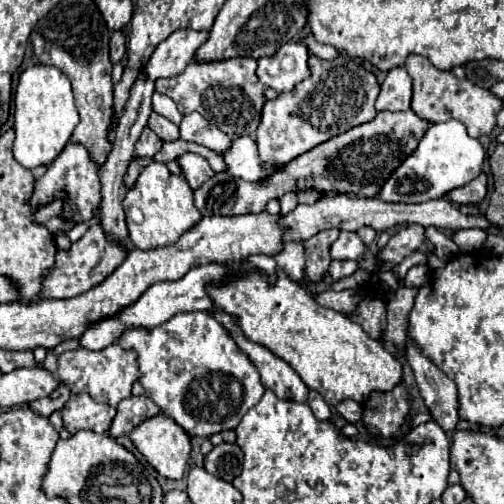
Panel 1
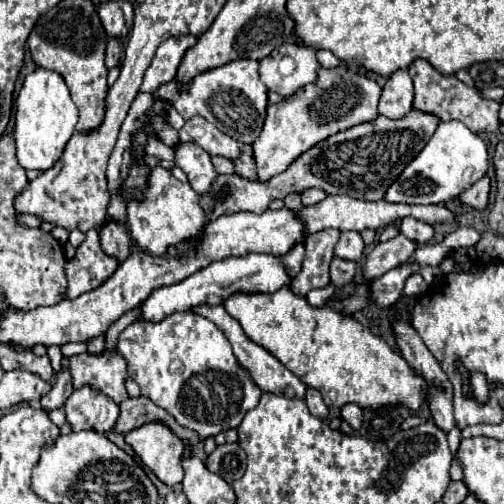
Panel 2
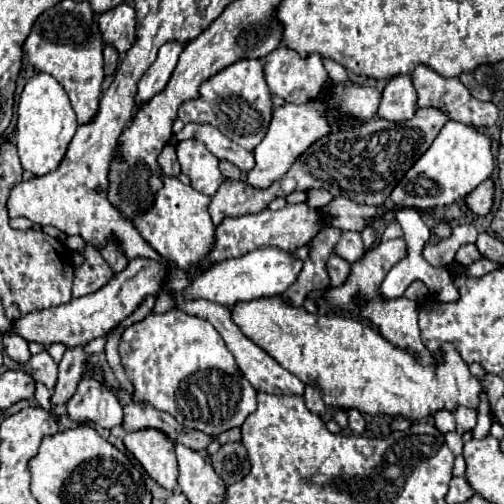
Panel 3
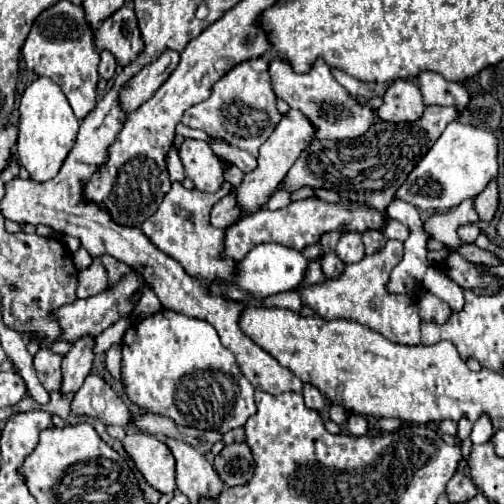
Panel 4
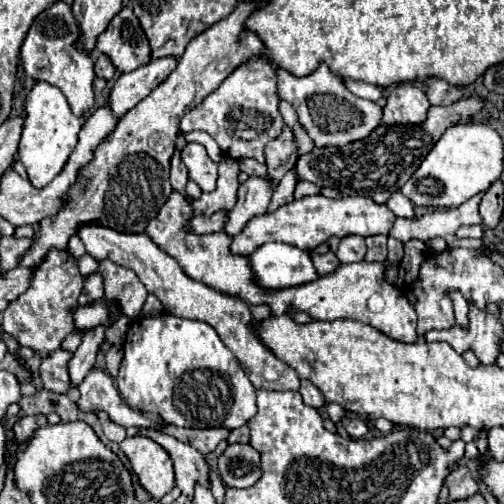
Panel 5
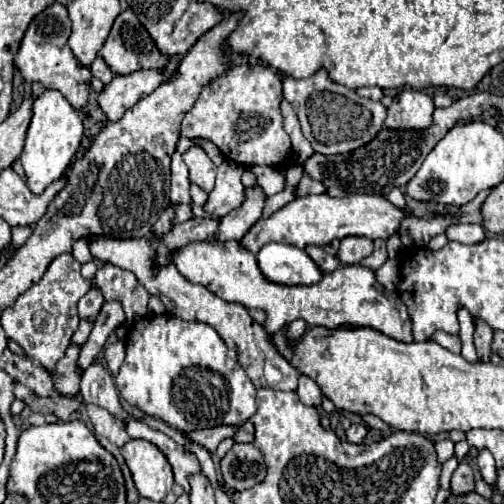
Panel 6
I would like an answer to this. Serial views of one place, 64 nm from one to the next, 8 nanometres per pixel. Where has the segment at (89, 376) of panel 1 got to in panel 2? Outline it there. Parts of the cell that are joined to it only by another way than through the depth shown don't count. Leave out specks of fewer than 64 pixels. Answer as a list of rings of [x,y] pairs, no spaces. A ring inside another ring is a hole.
[[[102,352],[100,356],[94,354],[78,354],[62,360],[62,366],[68,366],[74,378],[74,388],[80,388],[84,384],[98,386],[104,394],[108,394],[116,404],[126,400],[126,364],[124,358],[114,352]]]

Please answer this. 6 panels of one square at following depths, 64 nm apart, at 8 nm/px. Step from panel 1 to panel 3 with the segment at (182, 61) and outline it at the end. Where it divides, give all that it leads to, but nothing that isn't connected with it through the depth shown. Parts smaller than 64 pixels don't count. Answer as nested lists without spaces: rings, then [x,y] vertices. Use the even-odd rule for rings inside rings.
[[[168,42],[160,48],[158,58],[144,72],[144,76],[138,82],[138,90],[134,94],[136,106],[140,106],[142,102],[148,102],[152,96],[156,96],[166,86],[166,82],[170,80],[174,68],[176,68],[176,62],[178,62],[178,56],[182,50],[184,50],[184,46],[178,42]]]

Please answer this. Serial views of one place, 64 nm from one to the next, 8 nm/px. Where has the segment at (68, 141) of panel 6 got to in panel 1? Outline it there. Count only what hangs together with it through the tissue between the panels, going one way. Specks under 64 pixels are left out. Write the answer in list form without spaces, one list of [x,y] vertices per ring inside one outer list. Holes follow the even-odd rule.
[[[36,64],[32,68],[26,68],[20,74],[20,82],[16,86],[14,96],[14,158],[24,168],[36,168],[36,166],[50,166],[66,142],[70,140],[76,124],[78,124],[78,112],[74,106],[74,96],[70,88],[70,80],[54,66]]]

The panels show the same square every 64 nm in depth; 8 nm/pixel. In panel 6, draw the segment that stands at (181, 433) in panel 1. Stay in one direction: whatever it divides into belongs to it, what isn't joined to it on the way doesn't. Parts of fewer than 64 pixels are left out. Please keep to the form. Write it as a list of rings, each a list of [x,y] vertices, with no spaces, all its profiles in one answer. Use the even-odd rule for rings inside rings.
[[[130,440],[120,452],[132,472],[140,496],[162,502],[174,484],[166,456],[146,440]]]

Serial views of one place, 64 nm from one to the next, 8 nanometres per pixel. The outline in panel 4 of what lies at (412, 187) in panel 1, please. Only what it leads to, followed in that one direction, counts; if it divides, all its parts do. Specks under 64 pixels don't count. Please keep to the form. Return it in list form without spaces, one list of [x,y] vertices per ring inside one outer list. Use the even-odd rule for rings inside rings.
[[[450,122],[436,144],[410,172],[396,196],[422,210],[450,210],[468,198],[476,198],[498,174],[498,138],[482,126]]]

